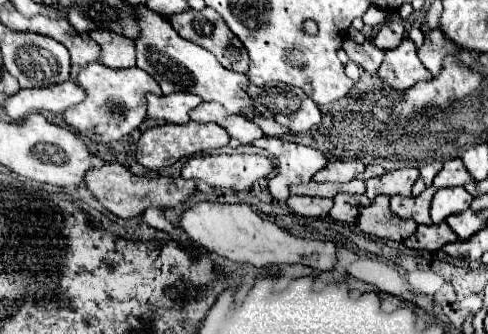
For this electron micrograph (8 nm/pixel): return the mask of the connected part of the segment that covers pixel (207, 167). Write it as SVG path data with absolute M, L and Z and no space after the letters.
M196 155L182 167L182 179L200 179L212 187L244 191L274 171L272 159L264 155Z

